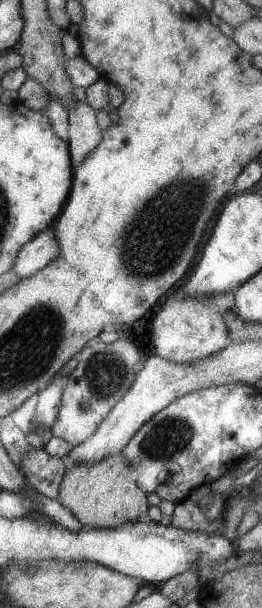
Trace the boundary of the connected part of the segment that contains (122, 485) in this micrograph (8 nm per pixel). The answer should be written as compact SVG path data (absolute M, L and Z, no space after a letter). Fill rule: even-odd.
M122 452L92 463L70 464L58 500L88 528L115 528L126 522L145 521L150 507L147 493L138 485L137 473Z

